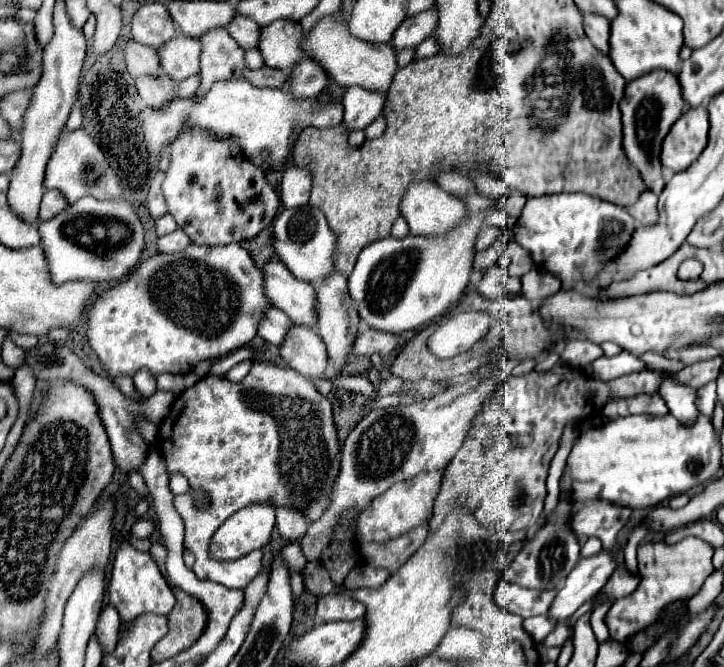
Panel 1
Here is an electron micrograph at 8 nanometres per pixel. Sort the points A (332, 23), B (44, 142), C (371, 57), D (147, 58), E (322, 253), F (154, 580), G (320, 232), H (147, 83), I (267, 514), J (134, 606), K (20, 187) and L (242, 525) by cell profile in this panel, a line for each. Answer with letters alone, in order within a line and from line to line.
A C
B K
D
E G
F J
H
I L

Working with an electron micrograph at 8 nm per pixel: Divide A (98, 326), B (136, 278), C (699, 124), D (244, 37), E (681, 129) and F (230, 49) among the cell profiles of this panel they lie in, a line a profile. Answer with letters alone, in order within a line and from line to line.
A B
C E
D
F

